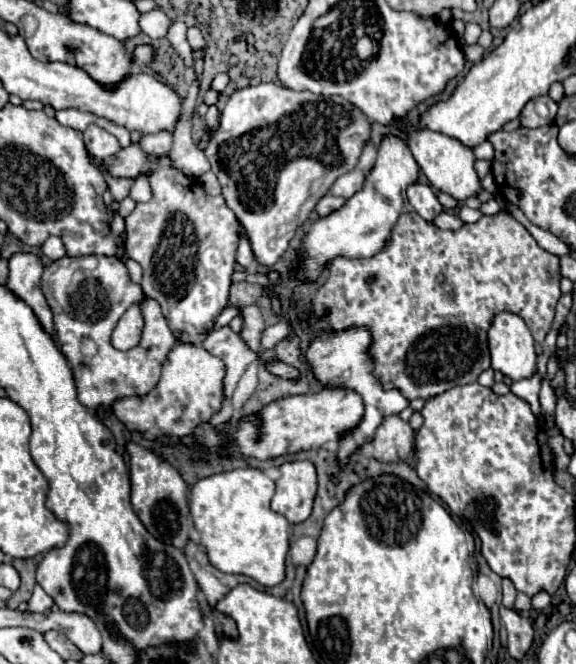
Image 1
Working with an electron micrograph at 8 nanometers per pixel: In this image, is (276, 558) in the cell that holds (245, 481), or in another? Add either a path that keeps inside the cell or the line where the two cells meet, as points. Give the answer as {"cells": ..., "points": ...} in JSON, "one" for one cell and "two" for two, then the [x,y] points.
{"cells":"one","points":[[265,517]]}

